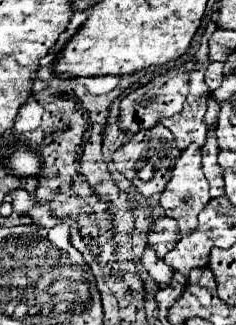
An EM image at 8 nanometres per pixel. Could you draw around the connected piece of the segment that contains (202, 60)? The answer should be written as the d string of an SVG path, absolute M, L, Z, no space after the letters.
M212 21L205 26L199 49L195 53L197 71L191 73L191 91L187 95L187 101L183 103L183 111L177 117L159 121L175 135L177 147L181 151L187 149L191 143L203 147L205 139L207 139L207 127L203 123L203 115L207 111L207 99L211 97L211 89L205 83L203 71L209 65L208 40L216 29L217 25Z

